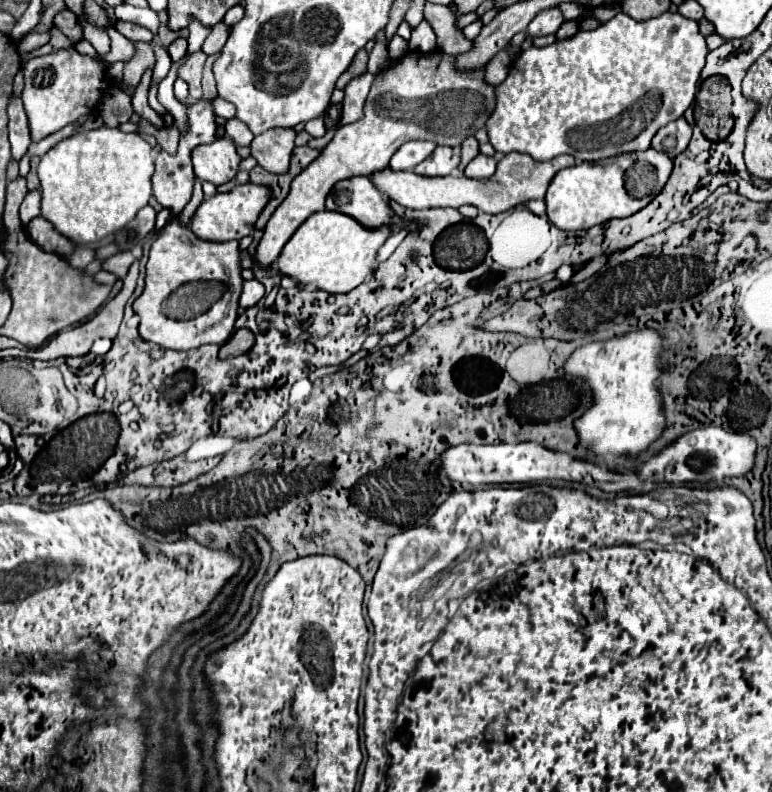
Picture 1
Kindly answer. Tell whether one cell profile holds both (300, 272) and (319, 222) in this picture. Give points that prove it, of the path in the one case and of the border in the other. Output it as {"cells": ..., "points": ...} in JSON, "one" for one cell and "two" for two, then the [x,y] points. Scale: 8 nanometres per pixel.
{"cells":"one","points":[[316,237]]}

